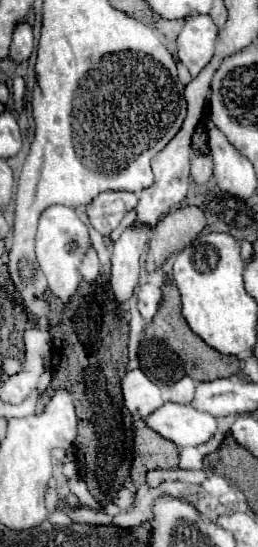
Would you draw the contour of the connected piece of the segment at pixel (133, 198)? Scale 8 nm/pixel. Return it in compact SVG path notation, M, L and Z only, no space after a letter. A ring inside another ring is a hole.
M103 191L87 205L85 213L91 227L107 237L113 229L117 229L125 213L135 209L137 201L137 195L131 191Z

